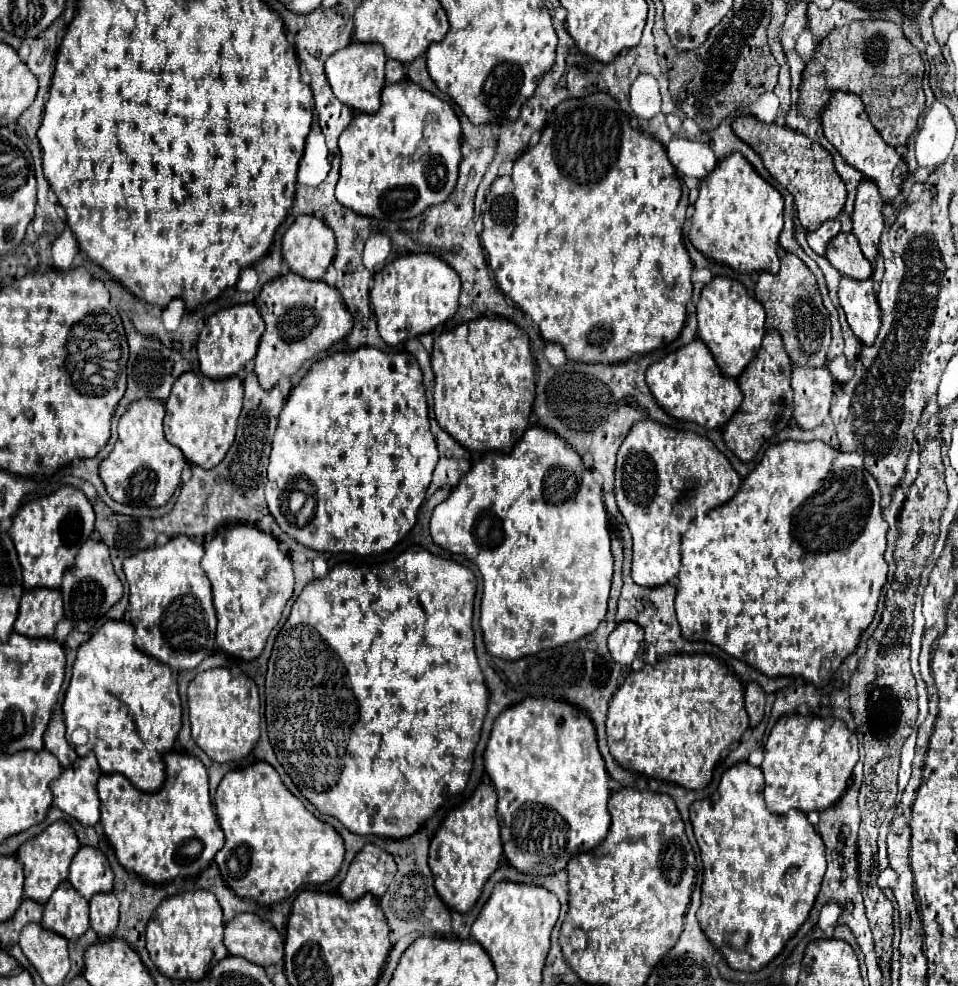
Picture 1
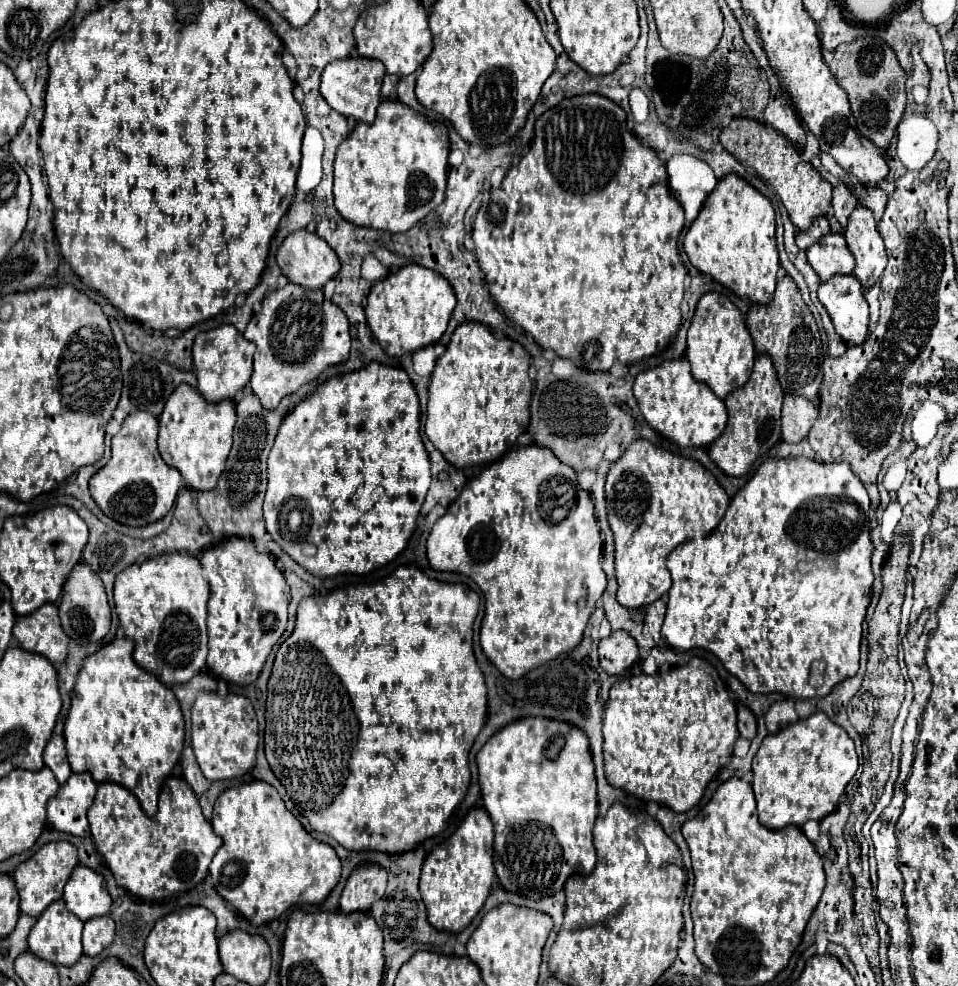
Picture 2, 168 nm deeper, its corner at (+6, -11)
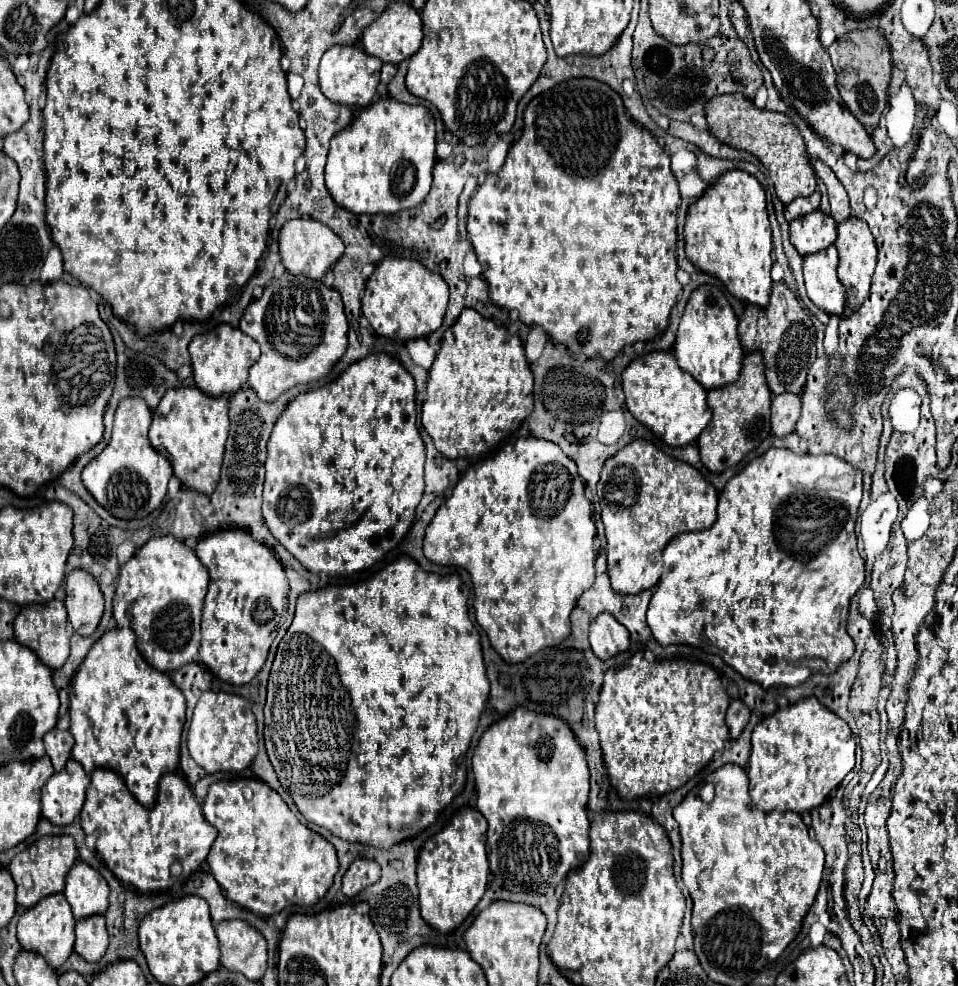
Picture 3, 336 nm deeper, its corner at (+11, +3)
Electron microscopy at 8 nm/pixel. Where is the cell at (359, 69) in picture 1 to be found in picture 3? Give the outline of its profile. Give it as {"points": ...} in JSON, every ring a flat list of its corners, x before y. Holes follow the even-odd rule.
{"points":[[333,46,329,48,319,64,319,86,321,92,337,102,347,106,369,106,375,98,375,88,379,84,379,70,383,62,375,56,369,56,357,46]]}

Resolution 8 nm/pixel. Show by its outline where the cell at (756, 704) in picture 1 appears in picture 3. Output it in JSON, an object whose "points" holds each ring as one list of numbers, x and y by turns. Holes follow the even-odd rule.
{"points":[[731,700,729,710,727,710,727,726,731,730,731,738,739,738,743,728,747,726,751,716,751,710,741,702,741,700]]}

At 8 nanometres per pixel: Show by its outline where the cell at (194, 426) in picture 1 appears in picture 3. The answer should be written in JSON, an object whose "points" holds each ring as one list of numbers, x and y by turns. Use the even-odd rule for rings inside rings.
{"points":[[173,388,165,392,153,412,149,430,151,446,165,456,183,486,199,492,213,492,219,480,225,440,229,434,229,400,227,396,207,396,199,388]]}

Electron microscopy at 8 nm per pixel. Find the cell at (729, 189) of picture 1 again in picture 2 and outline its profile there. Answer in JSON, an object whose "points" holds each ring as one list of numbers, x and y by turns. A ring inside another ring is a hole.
{"points":[[728,174,716,184,698,218,688,228,684,250,698,272,710,274,738,298,748,298,756,304,770,304,780,268,774,232,776,222,772,202,740,176]]}

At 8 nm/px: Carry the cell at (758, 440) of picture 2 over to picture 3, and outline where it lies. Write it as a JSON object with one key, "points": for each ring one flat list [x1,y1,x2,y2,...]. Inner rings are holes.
{"points":[[761,352,745,354,741,376,737,382,709,390,707,402,711,404,713,420,697,438,697,446,701,452,701,462,711,472,723,472,725,468,735,466,747,452,755,450,771,434,771,398,773,392,767,386]]}

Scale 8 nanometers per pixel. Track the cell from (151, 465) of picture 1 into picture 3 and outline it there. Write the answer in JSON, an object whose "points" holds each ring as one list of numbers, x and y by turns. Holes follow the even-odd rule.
{"points":[[125,398,121,400,115,422,113,434,105,450,85,466,83,480,85,488,93,492,95,500,111,512,111,516,131,520,131,518,145,518,151,514,167,494,167,482,173,476,173,468,165,456,153,450,149,444,149,428,151,428,151,410,141,398]]}

